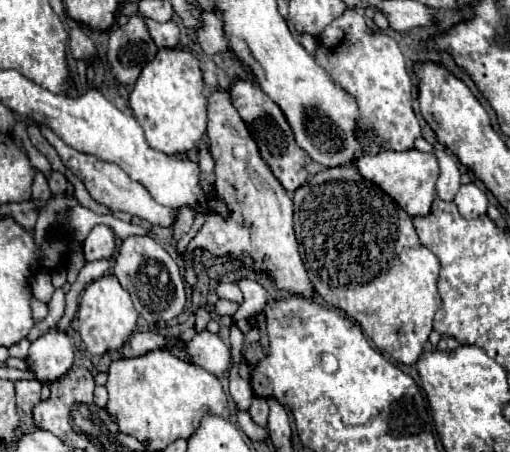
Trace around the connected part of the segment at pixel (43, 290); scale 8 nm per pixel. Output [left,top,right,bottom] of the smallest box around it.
[32,270,54,304]

